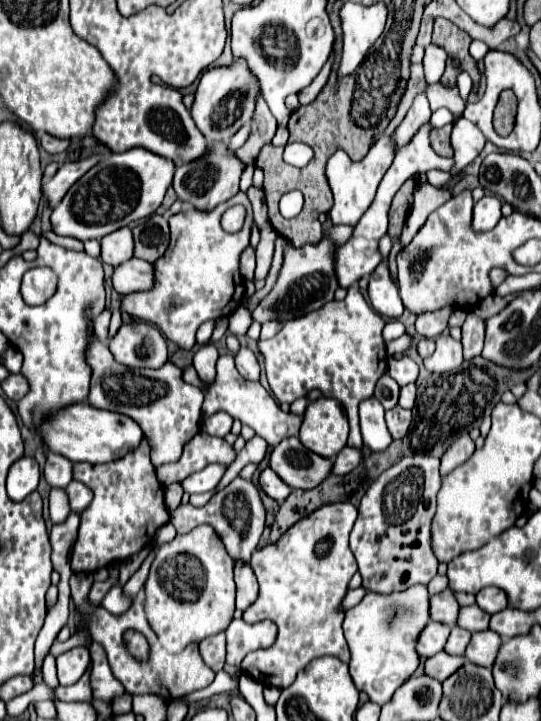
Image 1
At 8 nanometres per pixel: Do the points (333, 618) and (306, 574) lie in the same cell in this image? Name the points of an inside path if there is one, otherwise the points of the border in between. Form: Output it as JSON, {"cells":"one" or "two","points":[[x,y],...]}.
{"cells":"one","points":[[323,592]]}

